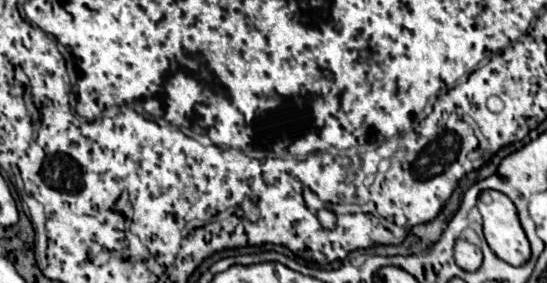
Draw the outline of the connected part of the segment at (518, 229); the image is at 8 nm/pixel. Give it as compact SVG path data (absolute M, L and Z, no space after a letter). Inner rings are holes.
M482 191L478 197L478 211L484 221L484 237L490 249L514 267L524 265L530 257L530 245L514 203L504 193Z

